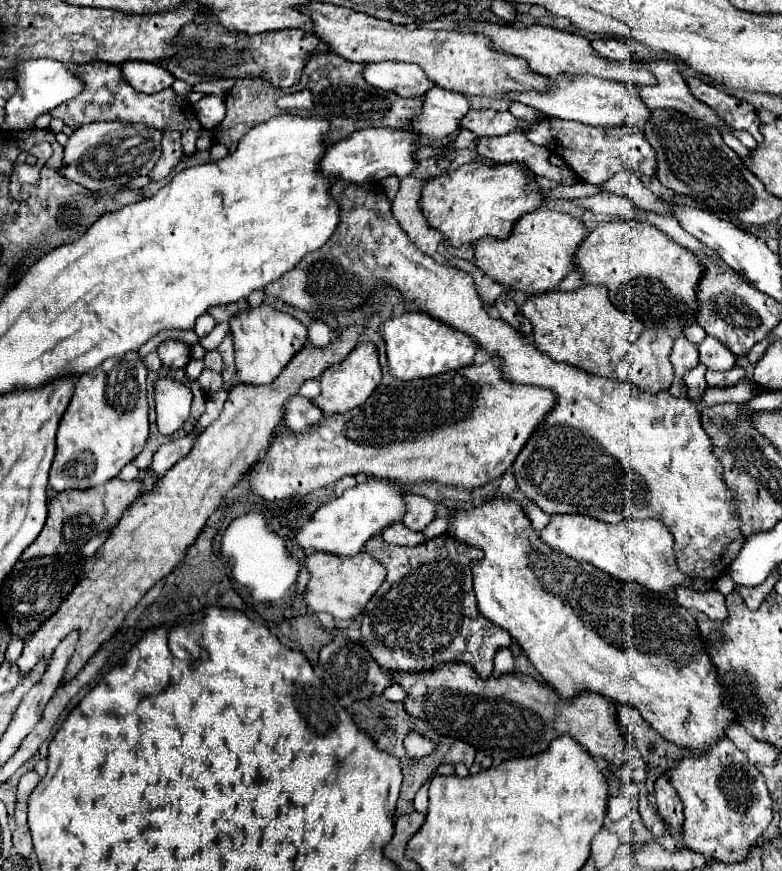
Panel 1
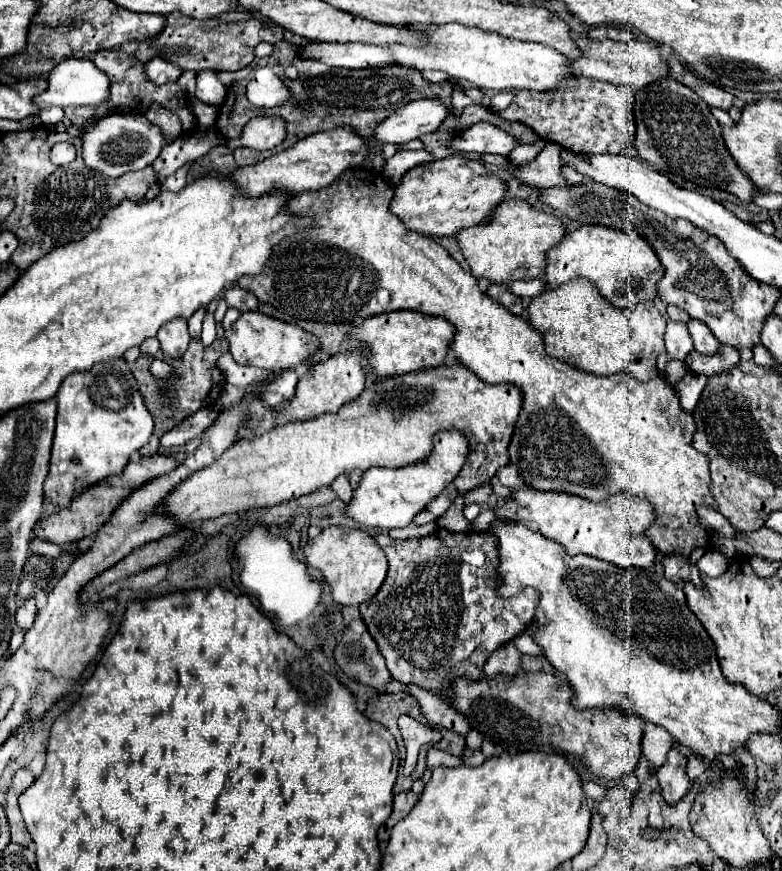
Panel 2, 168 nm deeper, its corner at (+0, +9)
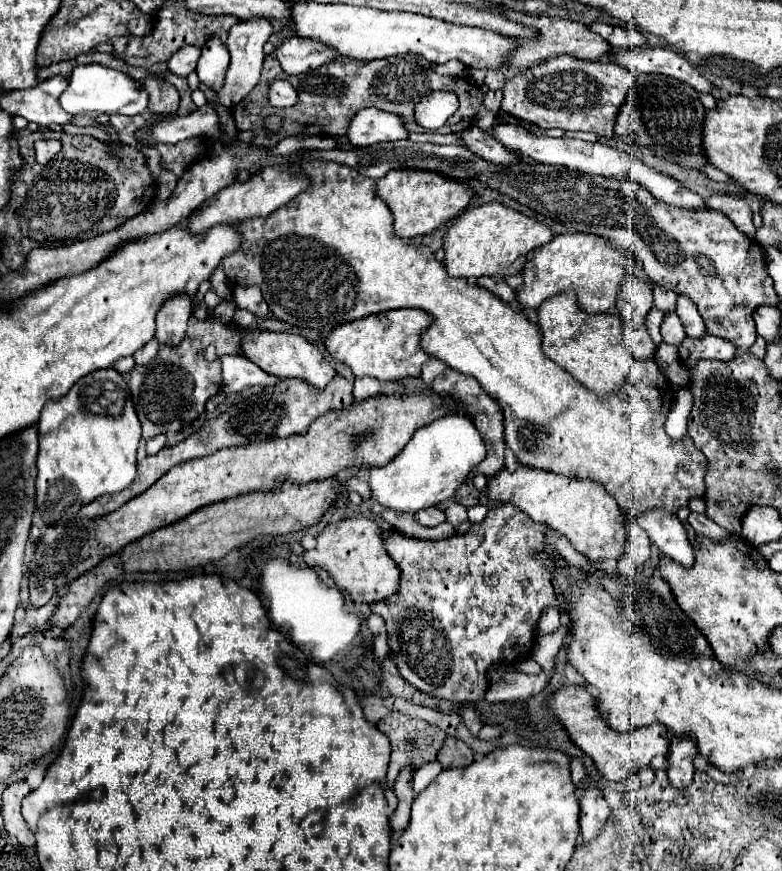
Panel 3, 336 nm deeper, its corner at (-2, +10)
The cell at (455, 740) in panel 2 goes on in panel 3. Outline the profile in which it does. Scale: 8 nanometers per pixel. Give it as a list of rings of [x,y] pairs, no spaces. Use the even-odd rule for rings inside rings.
[[[398,717],[392,723],[378,723],[378,729],[390,739],[392,743],[392,757],[388,767],[388,785],[394,785],[400,769],[404,765],[414,765],[420,769],[424,763],[436,759],[446,733],[438,727],[428,725],[420,719],[406,719]]]

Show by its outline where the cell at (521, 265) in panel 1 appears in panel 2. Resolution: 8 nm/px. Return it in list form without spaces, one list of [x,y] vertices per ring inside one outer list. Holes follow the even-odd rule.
[[[508,198],[494,210],[490,224],[460,230],[456,238],[466,262],[470,264],[470,272],[476,278],[488,278],[496,284],[510,284],[516,280],[530,282],[544,278],[546,254],[562,242],[564,234],[566,226],[556,216],[534,208],[526,200]]]

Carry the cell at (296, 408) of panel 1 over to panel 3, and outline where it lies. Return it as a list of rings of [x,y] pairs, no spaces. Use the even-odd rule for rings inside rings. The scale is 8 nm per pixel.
[[[226,355],[222,357],[222,391],[234,393],[242,391],[248,385],[260,385],[264,389],[276,385],[280,379],[270,377],[258,365],[254,365],[248,357],[242,355]]]

